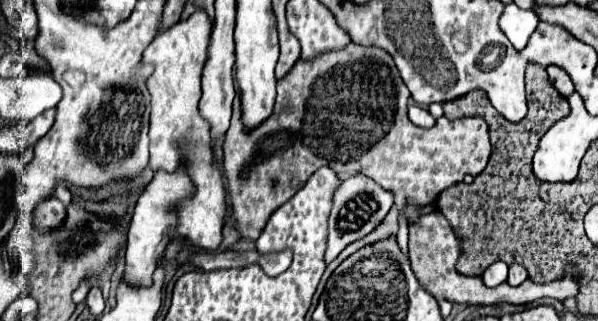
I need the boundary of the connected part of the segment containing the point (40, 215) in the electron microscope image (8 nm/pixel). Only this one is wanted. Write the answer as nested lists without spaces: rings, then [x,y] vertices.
[[[48,199],[38,205],[34,213],[34,227],[38,227],[40,233],[50,233],[52,229],[60,229],[66,217],[66,207],[56,199]]]

